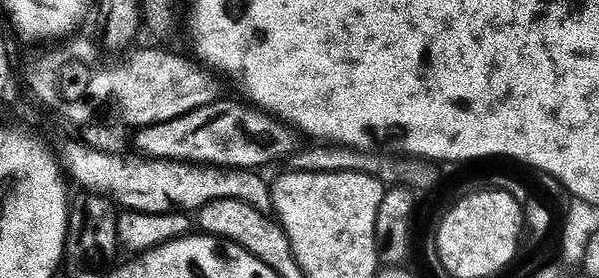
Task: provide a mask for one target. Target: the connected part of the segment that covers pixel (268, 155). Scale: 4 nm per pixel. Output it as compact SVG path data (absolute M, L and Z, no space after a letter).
M214 101L173 121L142 127L133 135L135 147L139 150L136 152L149 159L168 159L205 167L237 167L240 171L263 169L266 163L286 160L293 151L287 129L269 115L247 107L239 103Z

